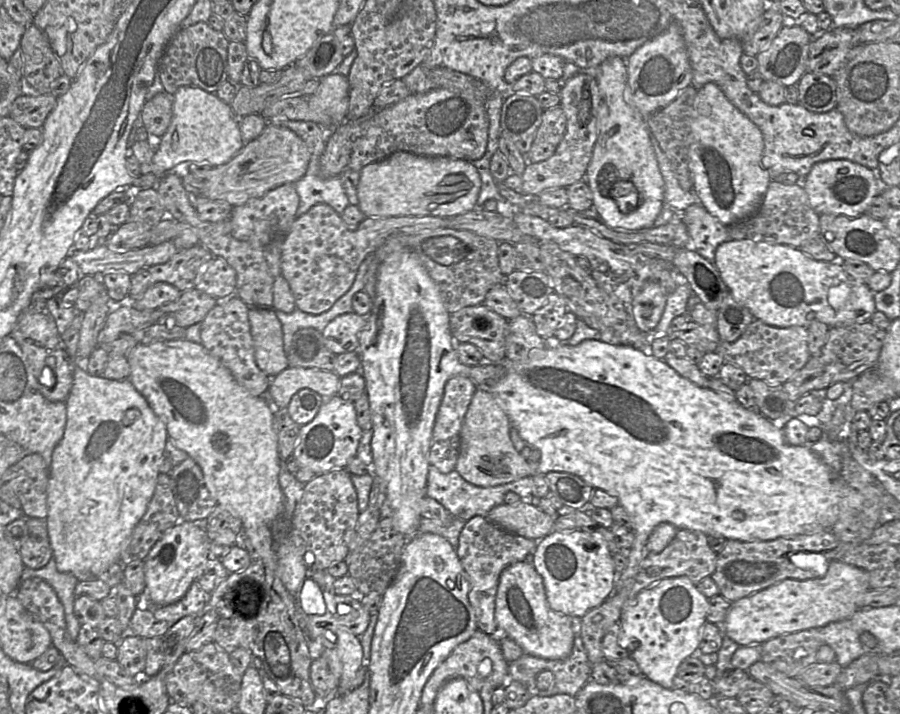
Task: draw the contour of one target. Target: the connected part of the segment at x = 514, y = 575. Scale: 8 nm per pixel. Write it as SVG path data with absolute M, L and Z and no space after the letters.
M527 561L514 563L502 571L495 599L495 618L498 634L502 632L513 639L523 649L524 654L549 660L560 660L568 657L573 648L574 638L580 632L581 618L564 615L550 608L543 579L533 565Z

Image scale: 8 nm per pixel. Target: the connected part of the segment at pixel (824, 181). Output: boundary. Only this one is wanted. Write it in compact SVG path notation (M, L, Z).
M845 159L817 162L801 183L811 207L818 215L832 214L849 218L863 215L882 190L875 171Z

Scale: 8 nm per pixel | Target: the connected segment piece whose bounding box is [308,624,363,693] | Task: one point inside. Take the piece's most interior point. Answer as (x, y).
(345, 659)

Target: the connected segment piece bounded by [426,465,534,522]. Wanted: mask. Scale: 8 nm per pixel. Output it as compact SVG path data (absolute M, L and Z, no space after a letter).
M430 465L427 476L426 495L443 505L452 516L467 522L474 516L486 517L494 507L504 503L504 496L508 492L518 494L522 500L533 498L533 485L533 477L523 477L498 486L480 487L464 480L456 470L443 474L436 467Z

